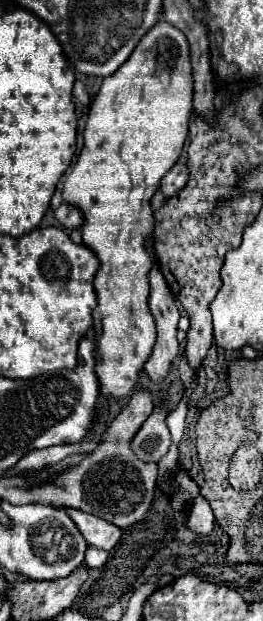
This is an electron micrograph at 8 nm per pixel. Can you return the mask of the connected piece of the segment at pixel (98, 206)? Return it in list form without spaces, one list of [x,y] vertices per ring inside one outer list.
[[[159,21],[139,41],[125,65],[103,79],[91,103],[83,133],[85,145],[77,163],[63,175],[61,197],[65,203],[81,209],[83,225],[79,231],[83,245],[99,259],[95,275],[99,305],[95,307],[93,321],[101,393],[107,397],[121,399],[135,389],[139,371],[155,345],[155,319],[147,303],[153,257],[145,251],[155,223],[151,197],[181,155],[191,113],[193,75],[189,43],[179,29]]]

